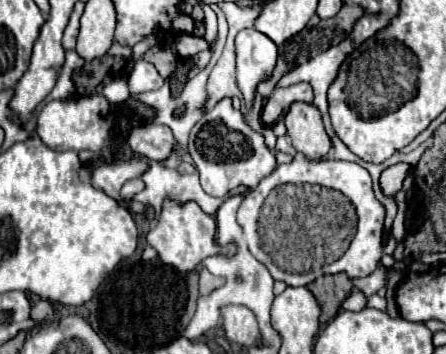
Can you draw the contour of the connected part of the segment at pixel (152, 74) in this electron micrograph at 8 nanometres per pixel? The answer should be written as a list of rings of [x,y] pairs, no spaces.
[[[148,61],[136,63],[134,71],[128,77],[128,87],[130,87],[132,95],[146,93],[146,91],[156,91],[162,85],[164,85],[164,79],[156,71],[156,67],[152,63],[148,63]]]

